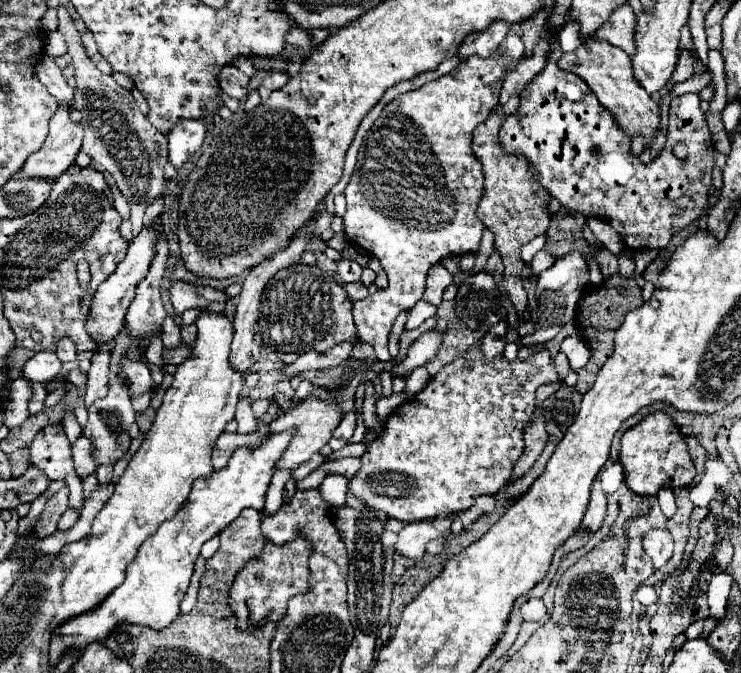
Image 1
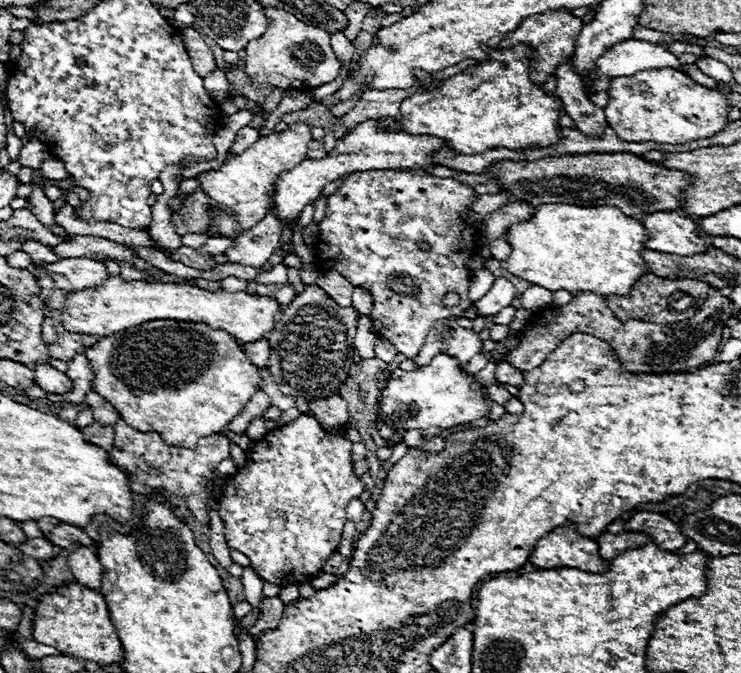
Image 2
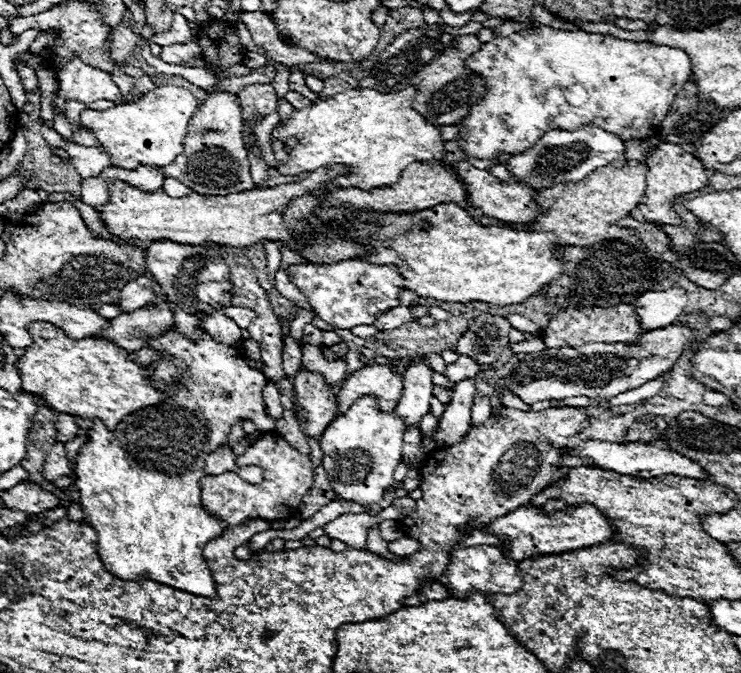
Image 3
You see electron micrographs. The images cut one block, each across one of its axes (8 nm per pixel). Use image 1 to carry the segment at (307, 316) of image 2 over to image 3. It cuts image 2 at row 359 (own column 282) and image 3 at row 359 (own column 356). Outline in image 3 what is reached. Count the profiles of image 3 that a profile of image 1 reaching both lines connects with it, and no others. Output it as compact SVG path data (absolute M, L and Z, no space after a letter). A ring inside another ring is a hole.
M344 342L324 348L324 356L326 356L326 358L334 358L334 360L340 360L340 358L344 358L348 352L350 352L350 350L348 350L348 346L346 346Z

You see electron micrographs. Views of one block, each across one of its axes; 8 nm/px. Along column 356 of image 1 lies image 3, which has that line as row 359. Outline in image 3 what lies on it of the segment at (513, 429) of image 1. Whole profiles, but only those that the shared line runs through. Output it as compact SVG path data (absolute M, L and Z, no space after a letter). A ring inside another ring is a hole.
M480 314L470 322L468 330L456 344L456 352L470 356L478 364L492 364L508 348L508 332L512 326L502 316Z

